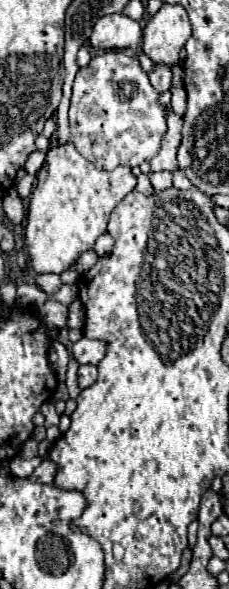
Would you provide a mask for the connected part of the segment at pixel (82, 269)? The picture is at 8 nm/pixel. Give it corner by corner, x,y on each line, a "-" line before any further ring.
86,251
86,253
82,253
82,255
78,257
78,261
76,261
76,271
78,271
78,273
86,273
90,267
96,265
96,259
98,259
96,251

